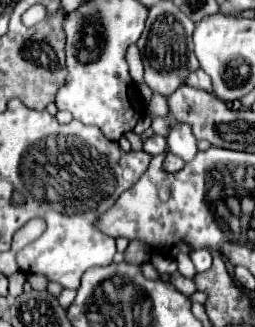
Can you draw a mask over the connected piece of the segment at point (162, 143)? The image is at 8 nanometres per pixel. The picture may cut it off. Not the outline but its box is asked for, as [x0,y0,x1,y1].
[144,135,166,155]

